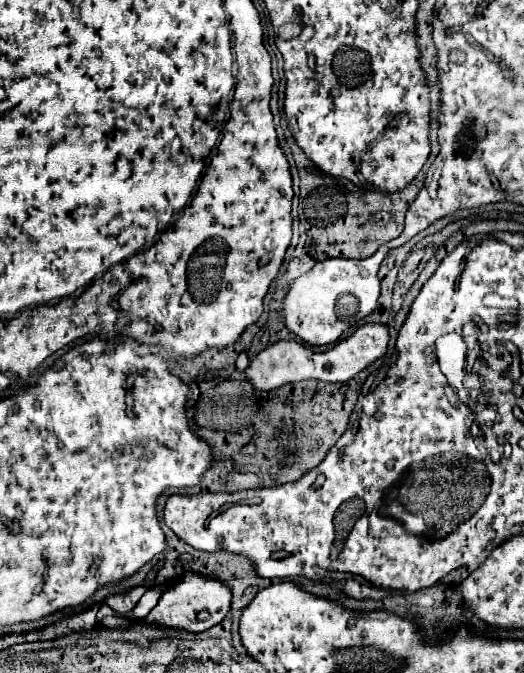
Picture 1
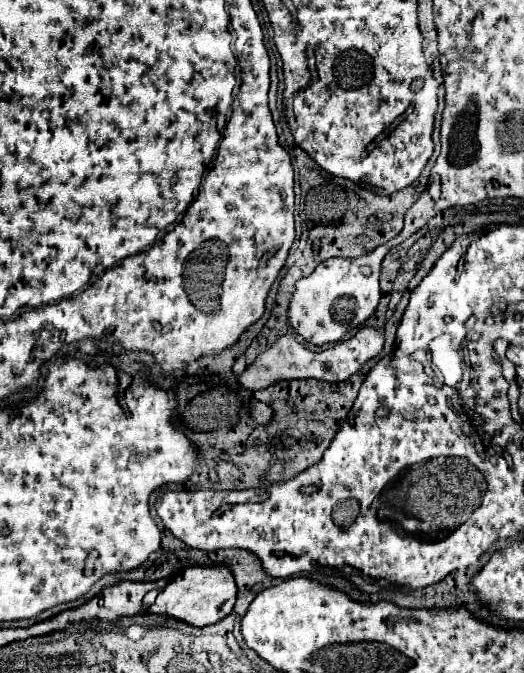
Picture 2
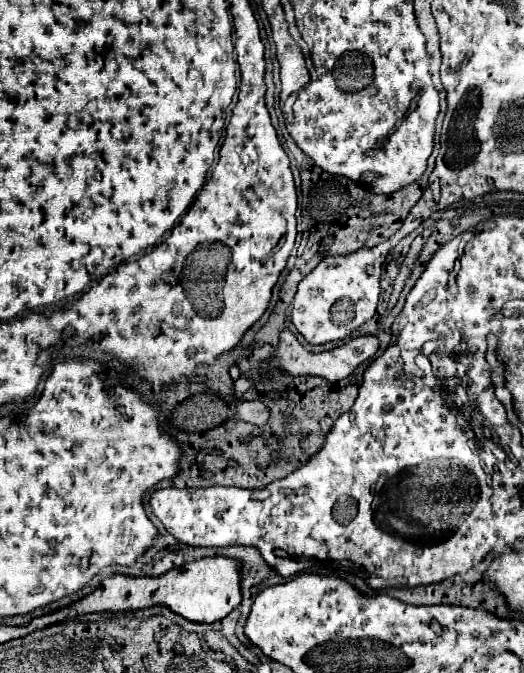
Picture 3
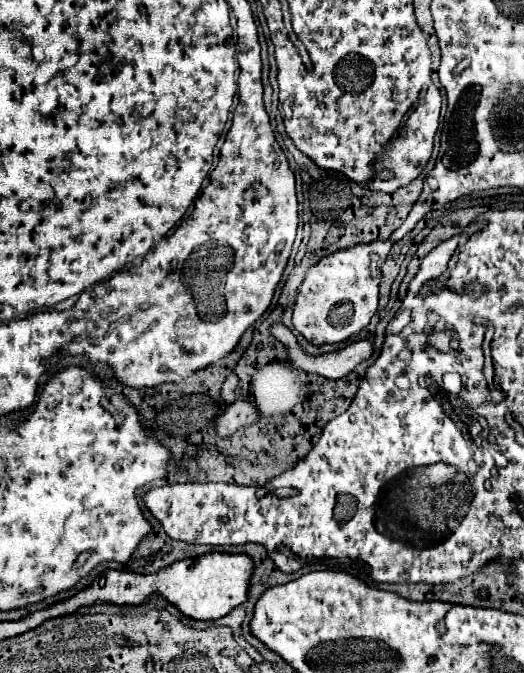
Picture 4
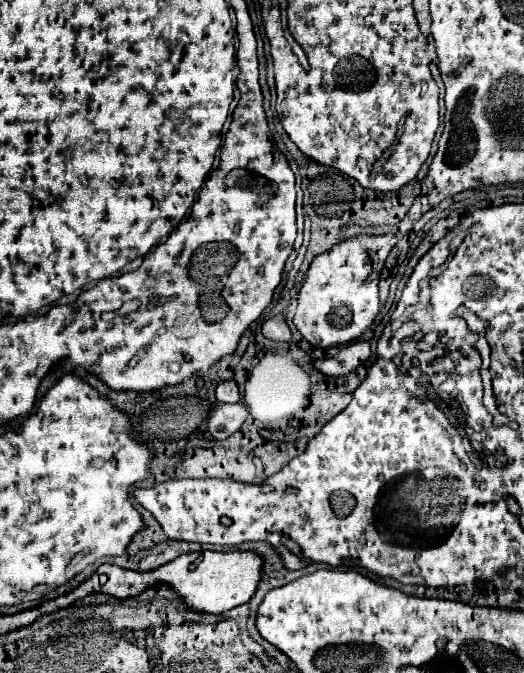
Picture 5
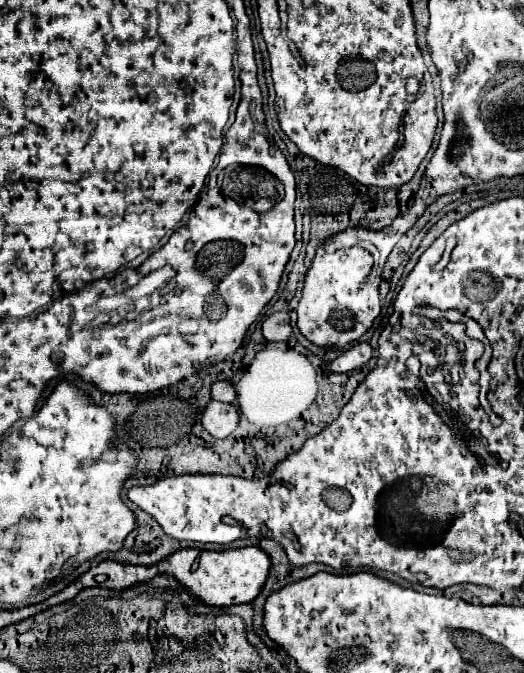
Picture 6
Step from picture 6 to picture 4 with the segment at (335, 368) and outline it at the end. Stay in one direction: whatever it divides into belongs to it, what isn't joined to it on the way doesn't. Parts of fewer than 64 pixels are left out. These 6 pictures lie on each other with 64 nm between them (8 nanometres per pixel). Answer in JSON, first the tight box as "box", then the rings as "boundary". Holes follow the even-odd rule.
{"box":[272,324,374,380],"boundary":[[[274,324],[272,334],[286,346],[288,352],[288,364],[296,370],[304,370],[308,374],[318,374],[328,380],[338,380],[350,374],[360,362],[368,360],[374,352],[374,346],[370,340],[358,340],[352,342],[340,350],[312,356],[302,346],[296,342],[296,336],[284,326],[284,324]]]}

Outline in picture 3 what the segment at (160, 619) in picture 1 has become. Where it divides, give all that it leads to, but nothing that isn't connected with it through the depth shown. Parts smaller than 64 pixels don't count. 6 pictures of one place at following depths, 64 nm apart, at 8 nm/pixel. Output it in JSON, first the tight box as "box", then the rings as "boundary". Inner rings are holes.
{"box":[28,556,240,628],"boundary":[[[222,556],[216,558],[202,558],[190,562],[182,568],[174,568],[158,578],[130,578],[116,574],[106,578],[98,590],[88,594],[86,598],[78,600],[76,604],[56,610],[52,614],[34,618],[28,628],[48,628],[52,624],[60,624],[68,618],[76,618],[80,614],[92,612],[136,612],[150,606],[166,606],[174,614],[200,624],[212,624],[226,618],[236,606],[240,604],[240,572],[236,572],[236,560],[228,560]]]}

